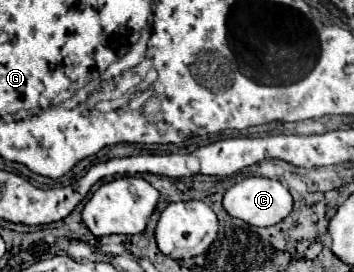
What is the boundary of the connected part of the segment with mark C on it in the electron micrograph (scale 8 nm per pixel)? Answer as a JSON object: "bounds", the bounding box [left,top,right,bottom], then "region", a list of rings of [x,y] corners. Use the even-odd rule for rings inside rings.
{"bounds":[222,177,292,227],"region":[[[246,177],[246,179],[238,181],[236,185],[232,185],[230,189],[226,189],[222,207],[226,209],[226,213],[230,217],[236,217],[248,225],[270,227],[270,225],[280,223],[284,217],[288,217],[288,213],[292,211],[292,195],[290,195],[288,187],[284,183],[280,183],[278,179]]]}

